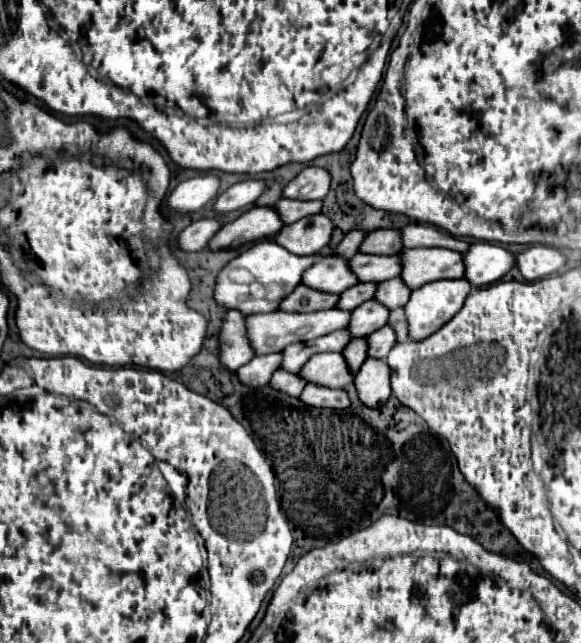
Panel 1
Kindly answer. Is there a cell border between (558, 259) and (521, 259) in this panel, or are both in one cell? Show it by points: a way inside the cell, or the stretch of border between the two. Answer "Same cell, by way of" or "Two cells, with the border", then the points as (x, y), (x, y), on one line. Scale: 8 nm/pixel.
Same cell, by way of (530, 255)

